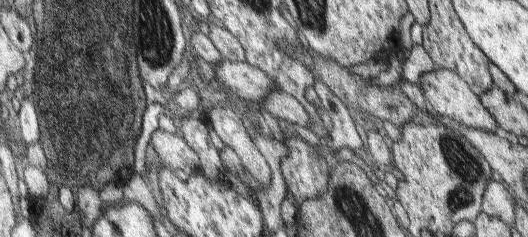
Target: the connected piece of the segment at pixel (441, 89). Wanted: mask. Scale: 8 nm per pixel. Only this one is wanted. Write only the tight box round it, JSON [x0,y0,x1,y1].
[417,68,499,132]

